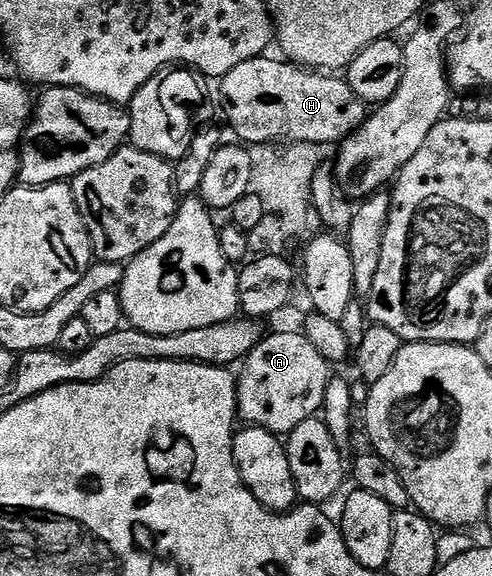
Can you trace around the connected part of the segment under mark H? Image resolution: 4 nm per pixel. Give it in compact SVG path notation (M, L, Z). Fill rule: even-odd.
M270 56L252 58L243 64L235 64L231 72L219 79L221 86L221 110L229 121L229 126L238 134L240 141L277 142L280 138L290 138L290 143L319 142L340 144L355 133L367 117L366 103L349 87L344 77L329 72L318 72L312 68L302 68L288 60L276 62Z

